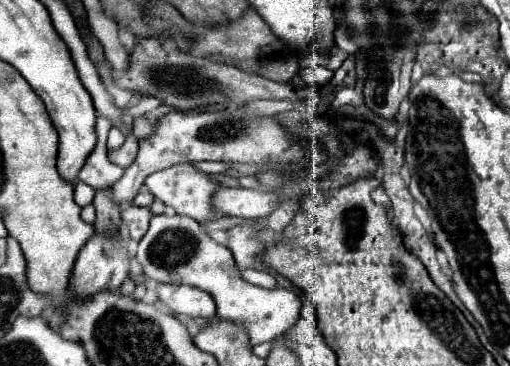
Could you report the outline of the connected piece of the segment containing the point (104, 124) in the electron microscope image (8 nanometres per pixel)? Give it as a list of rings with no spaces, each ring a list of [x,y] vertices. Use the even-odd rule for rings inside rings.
[[[100,116],[96,121],[97,145],[87,157],[83,169],[79,171],[79,181],[91,185],[93,189],[103,189],[103,185],[115,185],[123,173],[121,167],[113,165],[107,159],[107,137],[112,127],[111,122]]]

